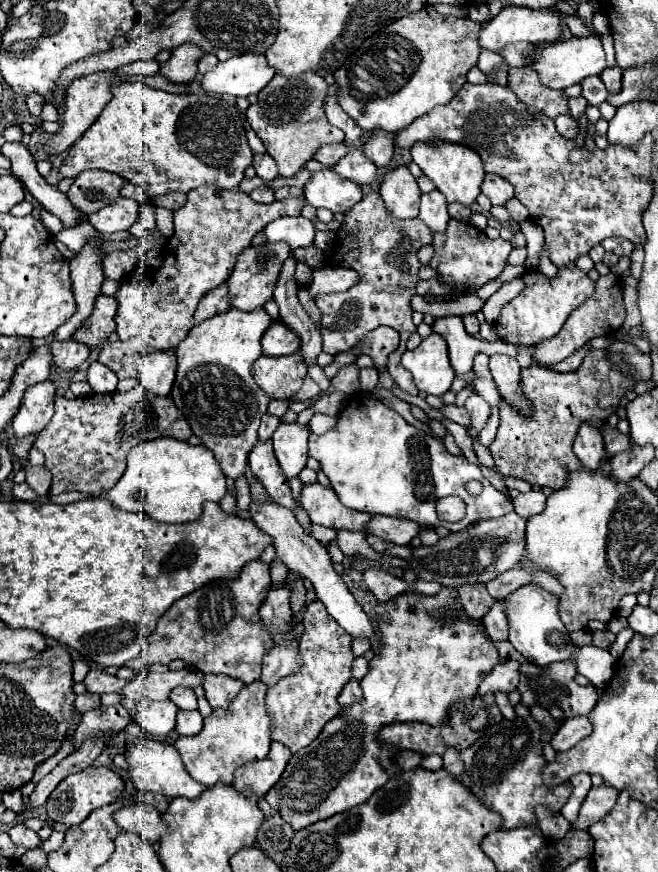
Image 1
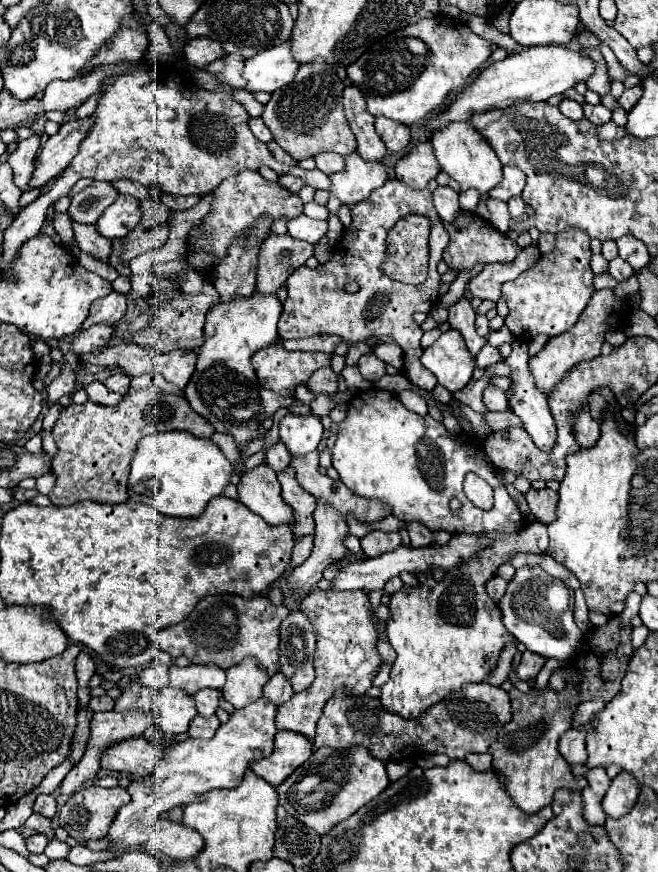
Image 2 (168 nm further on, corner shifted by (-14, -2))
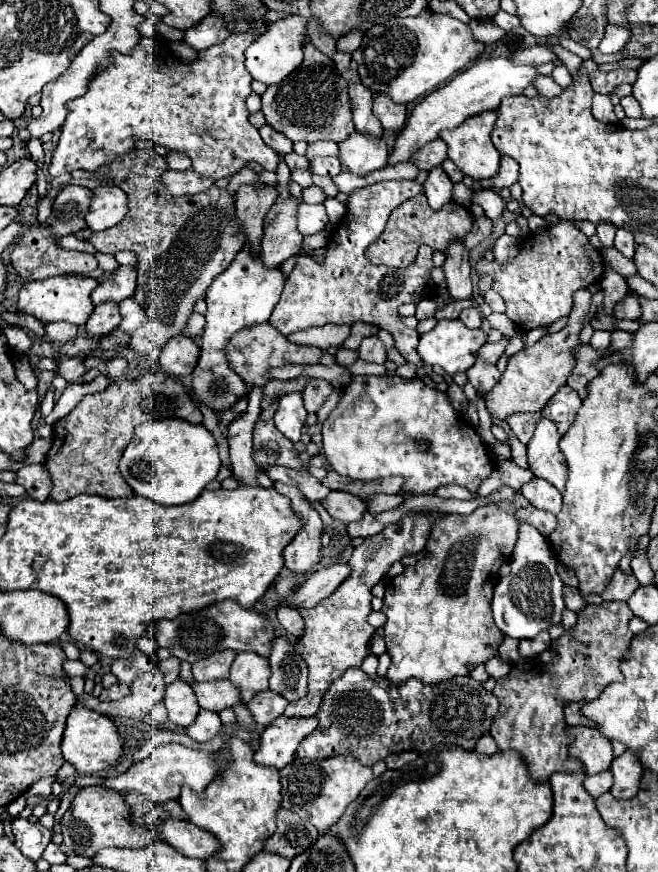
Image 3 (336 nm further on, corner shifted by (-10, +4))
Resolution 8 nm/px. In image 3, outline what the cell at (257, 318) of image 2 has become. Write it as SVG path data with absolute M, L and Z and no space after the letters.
M242 249L230 267L220 273L206 291L206 329L202 335L200 357L192 371L192 391L194 395L214 411L230 409L238 399L248 395L248 385L244 379L230 367L226 359L226 345L234 333L264 323L270 319L280 293L284 289L284 275L280 269L266 269L260 259L250 257L248 249Z

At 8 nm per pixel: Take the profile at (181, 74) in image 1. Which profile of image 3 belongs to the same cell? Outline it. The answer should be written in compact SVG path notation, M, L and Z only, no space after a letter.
M208 15L198 25L186 29L184 43L188 43L196 51L204 51L212 45L222 43L228 35L230 35L230 31L222 25L222 21L216 15Z

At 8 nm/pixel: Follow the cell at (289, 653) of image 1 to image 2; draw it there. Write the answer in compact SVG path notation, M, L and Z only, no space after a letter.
M276 673L264 687L264 697L274 703L276 707L290 701L290 697L294 695L294 691L290 689L290 681L286 681L286 677L282 677L282 673Z

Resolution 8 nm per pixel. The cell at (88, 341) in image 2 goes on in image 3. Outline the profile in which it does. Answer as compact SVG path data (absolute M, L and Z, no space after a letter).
M102 303L94 309L94 313L90 315L90 319L84 325L84 331L90 337L104 337L108 333L112 333L120 323L120 311L118 311L118 303Z

